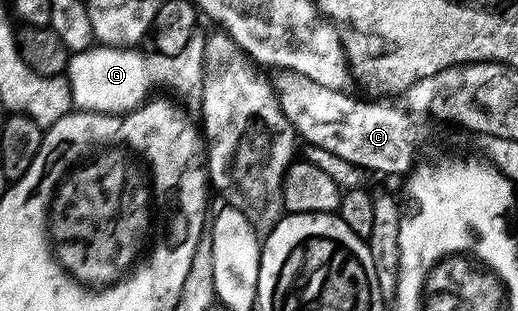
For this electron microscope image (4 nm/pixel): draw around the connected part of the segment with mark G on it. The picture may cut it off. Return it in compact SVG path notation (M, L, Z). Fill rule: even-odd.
M197 30L191 35L185 49L174 55L164 55L155 50L146 54L138 48L116 48L101 44L94 44L82 52L71 53L66 79L71 86L73 105L79 111L124 115L147 99L151 87L166 84L184 96L189 111L198 112L204 93L206 42L207 33Z

